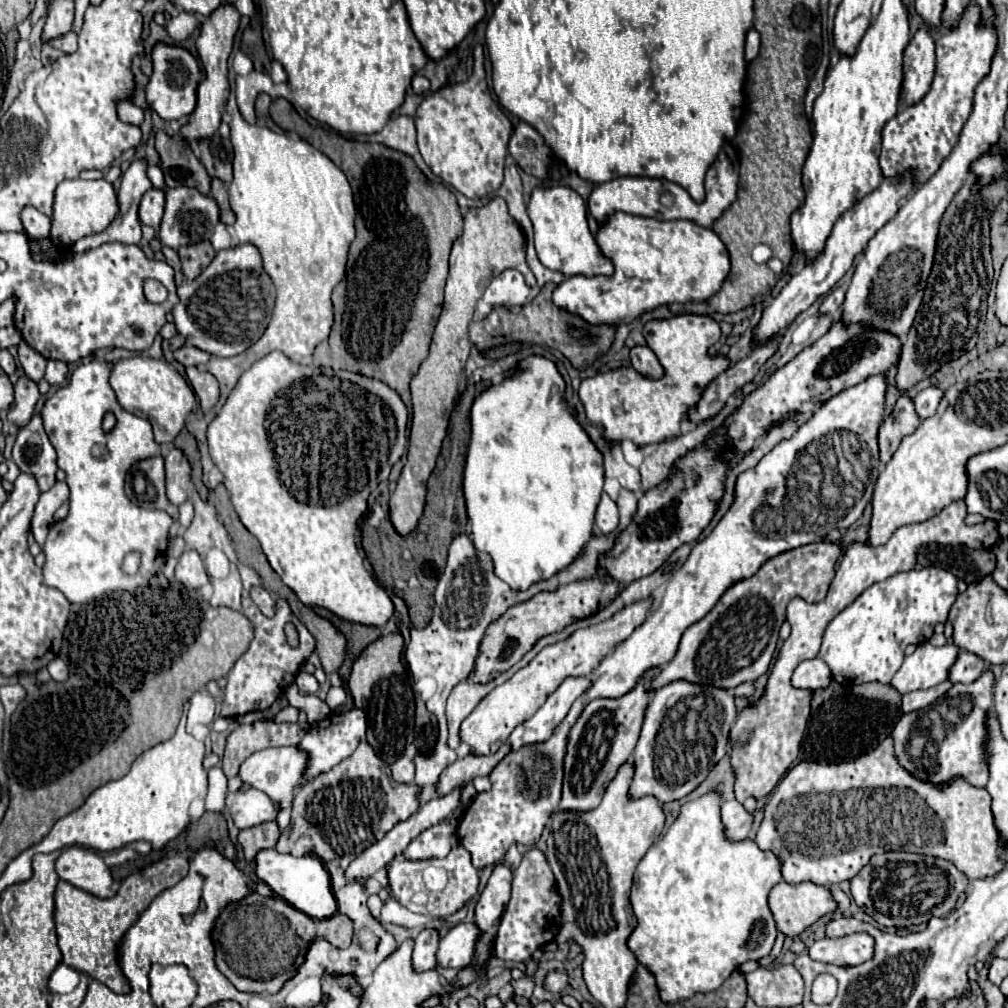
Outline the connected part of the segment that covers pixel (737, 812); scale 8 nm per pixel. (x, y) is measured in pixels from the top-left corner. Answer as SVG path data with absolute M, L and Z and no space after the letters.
M725 801L721 807L721 819L727 837L733 841L741 841L749 835L753 827L755 811L747 811L739 801Z

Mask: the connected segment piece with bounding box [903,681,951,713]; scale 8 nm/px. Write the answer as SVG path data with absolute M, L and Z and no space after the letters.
M943 681L937 687L931 687L931 689L925 689L925 691L905 693L903 695L903 713L911 713L911 711L917 711L917 709L927 707L929 703L933 703L937 697L941 697L949 689L951 689L951 683L949 681Z

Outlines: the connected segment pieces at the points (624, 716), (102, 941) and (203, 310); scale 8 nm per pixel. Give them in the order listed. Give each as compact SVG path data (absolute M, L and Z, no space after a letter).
M659 669L647 671L647 675L637 683L635 691L629 691L619 699L595 699L585 707L579 721L569 733L559 811L591 811L601 803L601 797L611 779L615 779L617 769L631 759L643 725L643 715L651 699L645 683L651 681L657 671Z
M167 855L161 861L129 875L121 883L119 893L111 899L99 899L83 889L73 887L67 881L59 881L55 893L55 923L63 963L85 971L89 977L105 983L115 993L129 993L131 987L119 967L121 939L127 929L139 919L139 915L149 907L149 903L165 889L177 885L187 875L187 871L189 859L185 855Z
M239 245L219 251L199 277L183 281L177 293L179 303L171 313L179 335L187 339L187 345L215 357L233 357L257 343L267 329L275 303L275 285L265 273L255 245Z

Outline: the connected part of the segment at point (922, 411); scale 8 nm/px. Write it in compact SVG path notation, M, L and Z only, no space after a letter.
M927 387L927 389L923 389L923 391L913 399L913 403L915 403L915 413L919 415L919 419L927 419L927 417L935 415L941 397L943 397L943 391L937 389L937 387Z

